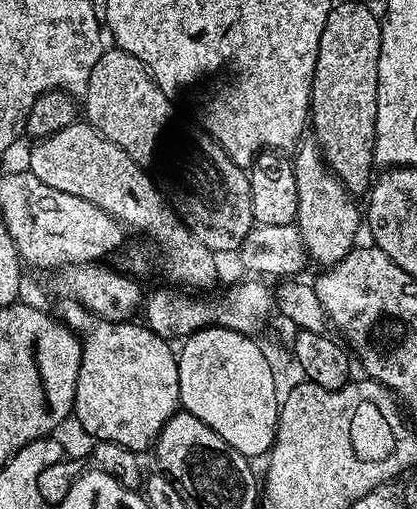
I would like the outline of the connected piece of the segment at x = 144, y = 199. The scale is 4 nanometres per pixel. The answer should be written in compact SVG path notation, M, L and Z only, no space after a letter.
M77 123L68 127L62 127L60 131L49 137L41 138L30 153L28 171L48 187L57 188L70 195L78 195L95 206L102 207L104 211L115 217L115 219L127 228L136 227L141 234L148 236L151 240L162 242L166 249L166 275L171 284L180 287L191 287L196 291L208 291L216 281L217 254L211 253L197 237L190 232L184 220L175 208L169 207L167 198L163 197L158 187L159 184L147 170L141 168L130 154L121 149L120 145L108 140L101 135L93 125Z

